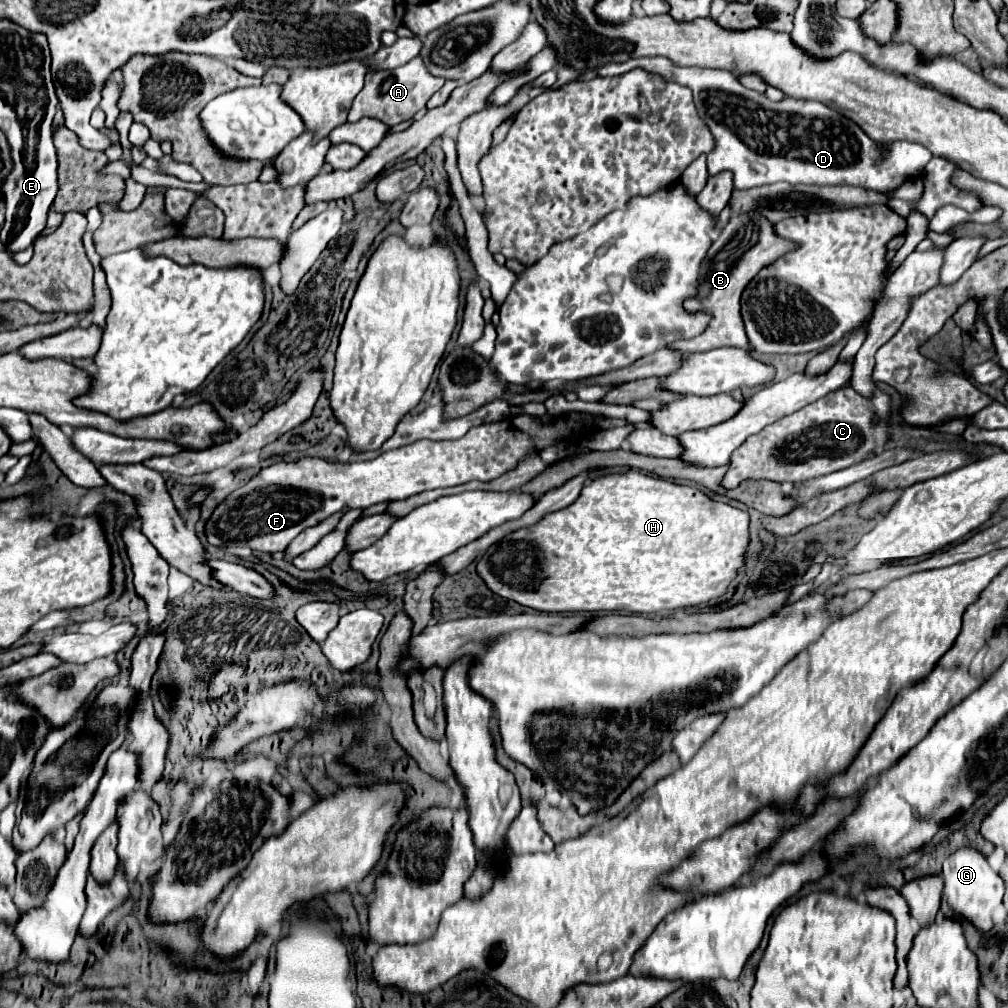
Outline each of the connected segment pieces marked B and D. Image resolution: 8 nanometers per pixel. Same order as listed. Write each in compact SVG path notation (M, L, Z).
M740 213L732 215L728 225L720 231L718 239L712 243L702 269L700 269L700 297L694 301L684 301L684 307L690 311L710 311L714 315L712 323L706 327L706 333L700 337L692 337L686 341L678 341L670 347L682 353L696 353L696 351L710 351L716 347L740 347L750 351L750 341L746 337L742 315L740 315L740 297L746 285L754 279L754 275L764 267L774 263L778 257L798 249L798 243L786 241L774 233L774 223L766 221L762 213Z
M642 57L602 65L598 75L614 77L634 67L658 73L666 81L692 89L696 109L710 127L716 143L712 153L708 153L708 173L716 175L720 171L732 171L736 189L786 181L790 185L850 185L888 195L910 179L910 169L924 169L932 159L932 153L920 143L894 141L882 149L882 145L872 141L854 121L834 113L818 101L788 97L774 103L768 97L746 89L724 69L678 67L664 57Z

